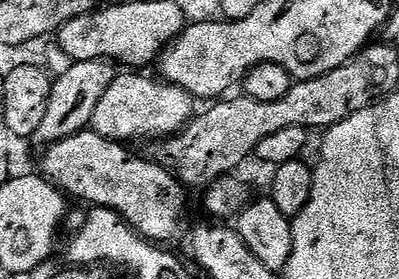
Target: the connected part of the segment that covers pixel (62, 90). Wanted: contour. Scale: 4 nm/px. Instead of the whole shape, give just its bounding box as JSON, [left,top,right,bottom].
[34,61,118,147]

